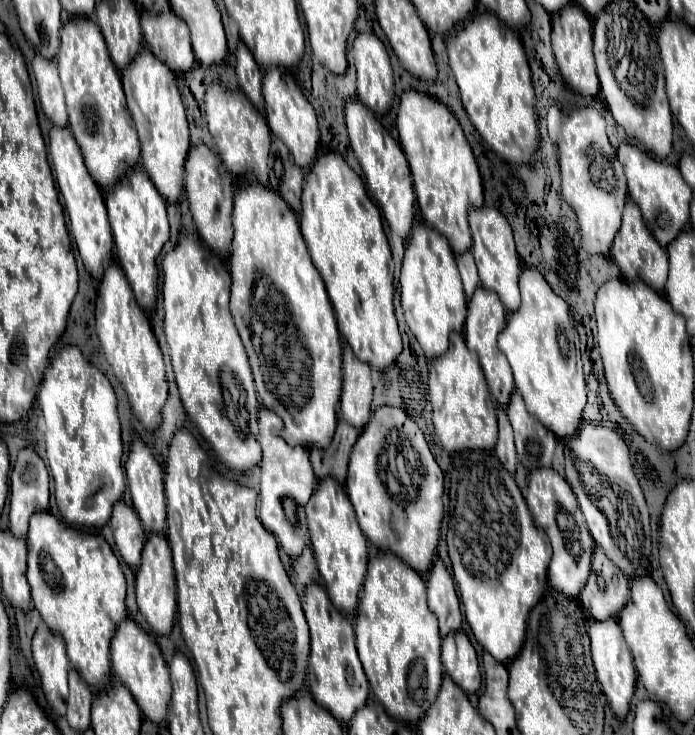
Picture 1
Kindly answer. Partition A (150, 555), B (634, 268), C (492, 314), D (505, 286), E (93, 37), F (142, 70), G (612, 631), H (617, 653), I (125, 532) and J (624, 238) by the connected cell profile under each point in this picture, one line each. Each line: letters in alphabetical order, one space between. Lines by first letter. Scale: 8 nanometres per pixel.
A
B J
C
D
E
F
G H
I

